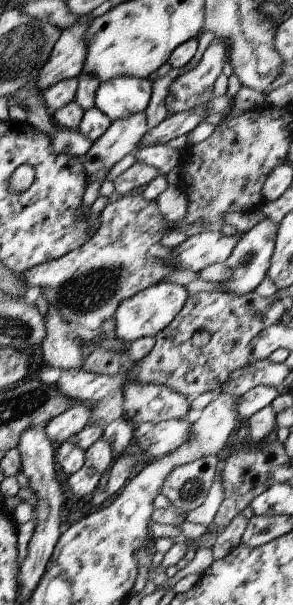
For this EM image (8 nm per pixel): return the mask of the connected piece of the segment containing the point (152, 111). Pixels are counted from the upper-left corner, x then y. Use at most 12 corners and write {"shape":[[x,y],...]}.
{"shape":[[171,68],[167,76],[153,82],[145,110],[147,130],[167,118],[165,96],[169,84],[187,72]]}

